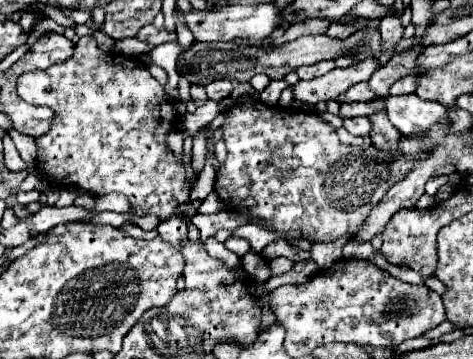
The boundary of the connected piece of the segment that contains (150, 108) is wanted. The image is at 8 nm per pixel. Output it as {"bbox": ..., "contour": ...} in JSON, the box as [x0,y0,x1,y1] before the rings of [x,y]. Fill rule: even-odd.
{"bbox":[17,36,193,222],"contour":[[[81,36],[75,54],[67,62],[47,70],[23,72],[17,80],[17,94],[29,104],[49,106],[55,112],[49,132],[35,140],[35,168],[43,180],[51,182],[51,174],[63,174],[59,186],[77,186],[93,196],[105,196],[111,192],[123,194],[131,202],[131,214],[155,214],[161,222],[167,220],[181,202],[189,200],[193,182],[187,180],[185,160],[177,160],[175,152],[167,144],[167,134],[175,128],[178,119],[174,104],[167,100],[167,92],[149,74],[147,66],[139,58],[129,58],[117,52],[103,52],[99,50],[95,38]]]}

